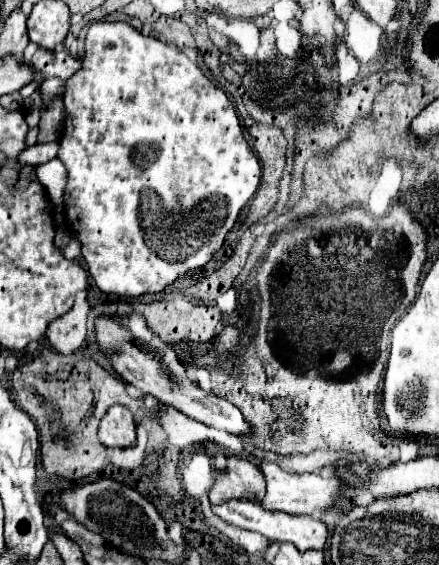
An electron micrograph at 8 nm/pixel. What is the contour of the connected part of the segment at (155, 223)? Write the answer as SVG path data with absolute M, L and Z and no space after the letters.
M100 20L88 28L84 68L80 68L80 72L76 72L70 78L68 90L64 96L64 108L66 108L66 118L64 118L64 130L60 134L60 150L58 150L58 158L64 162L64 166L68 170L64 204L66 204L70 230L82 242L82 256L86 260L88 272L94 278L96 286L106 294L120 294L120 296L128 296L128 298L138 298L142 294L162 292L180 274L204 266L224 244L226 234L236 224L238 212L254 196L256 188L260 186L260 178L262 178L260 162L258 162L256 154L252 152L252 148L244 136L244 130L240 126L240 118L238 118L236 108L230 102L230 98L220 88L216 88L214 82L208 80L204 76L204 72L180 48L170 46L170 44L166 44L154 36L144 36L134 26L130 26L128 22L104 22L104 20Z

